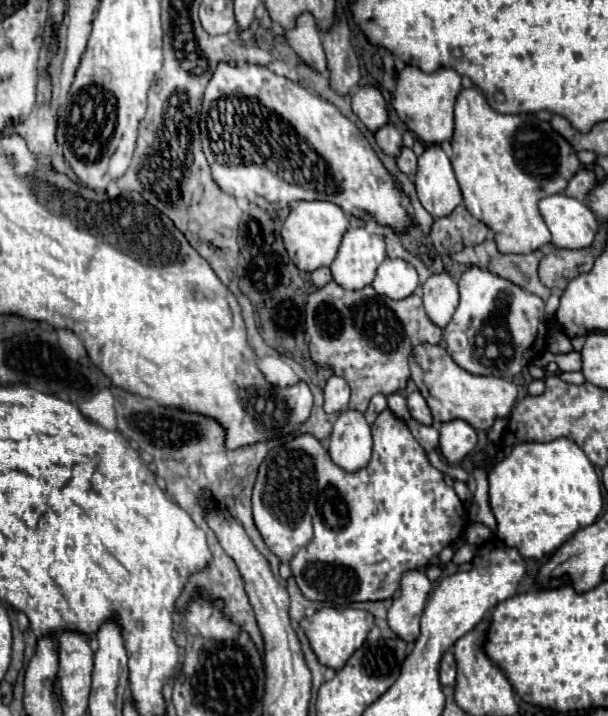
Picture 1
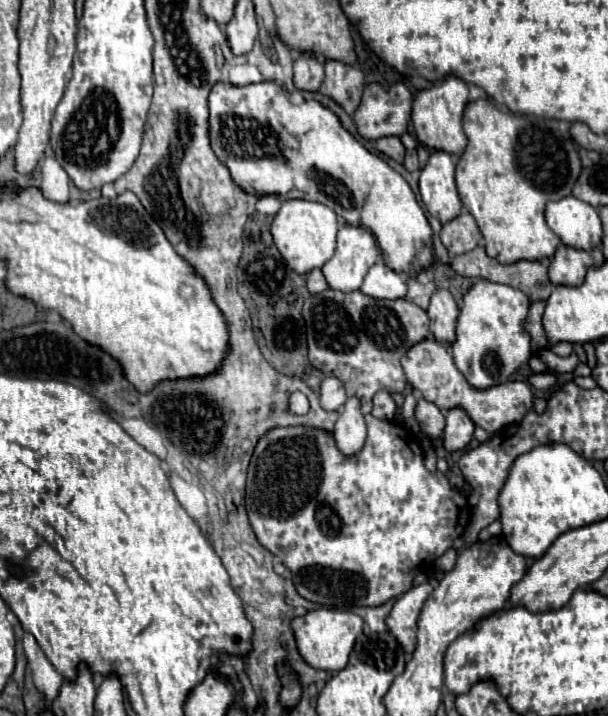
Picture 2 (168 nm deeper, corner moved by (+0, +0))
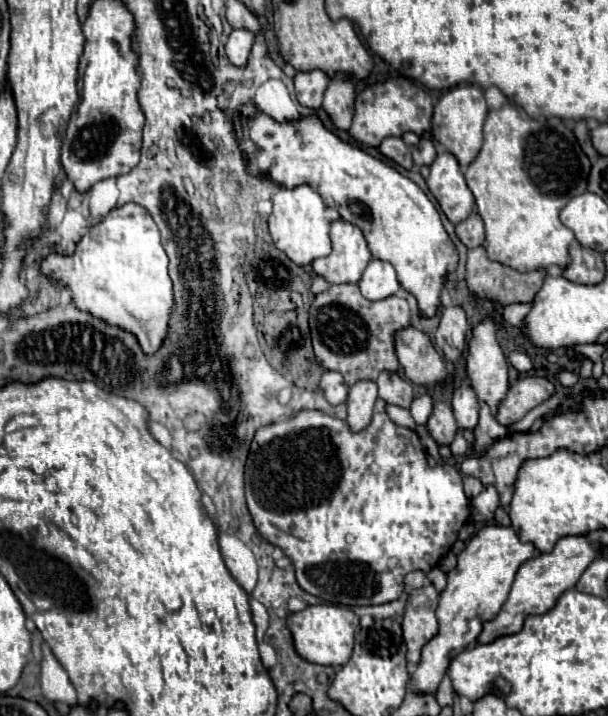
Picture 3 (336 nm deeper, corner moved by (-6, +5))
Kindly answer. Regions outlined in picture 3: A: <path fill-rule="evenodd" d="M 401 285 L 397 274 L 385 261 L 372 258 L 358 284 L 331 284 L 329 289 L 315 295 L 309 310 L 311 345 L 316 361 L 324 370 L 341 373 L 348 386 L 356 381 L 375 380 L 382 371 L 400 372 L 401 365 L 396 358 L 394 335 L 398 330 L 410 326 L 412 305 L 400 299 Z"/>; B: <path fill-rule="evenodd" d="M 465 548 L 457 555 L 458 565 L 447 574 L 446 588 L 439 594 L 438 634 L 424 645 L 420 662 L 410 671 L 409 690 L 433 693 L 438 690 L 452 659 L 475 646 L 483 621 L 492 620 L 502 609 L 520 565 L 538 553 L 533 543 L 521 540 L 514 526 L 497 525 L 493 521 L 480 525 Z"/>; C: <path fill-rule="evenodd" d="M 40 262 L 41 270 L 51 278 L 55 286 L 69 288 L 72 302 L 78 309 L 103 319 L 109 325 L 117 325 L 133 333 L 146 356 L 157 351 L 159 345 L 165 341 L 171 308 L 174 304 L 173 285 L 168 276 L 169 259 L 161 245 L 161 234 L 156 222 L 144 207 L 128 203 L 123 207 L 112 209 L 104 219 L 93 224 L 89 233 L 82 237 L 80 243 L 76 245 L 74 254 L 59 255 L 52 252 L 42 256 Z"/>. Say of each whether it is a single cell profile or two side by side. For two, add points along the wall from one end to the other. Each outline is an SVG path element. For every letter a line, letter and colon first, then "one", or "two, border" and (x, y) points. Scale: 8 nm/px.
A: two, border (358, 284), (359, 292), (369, 300), (377, 300), (391, 294), (398, 294)
B: one
C: one

